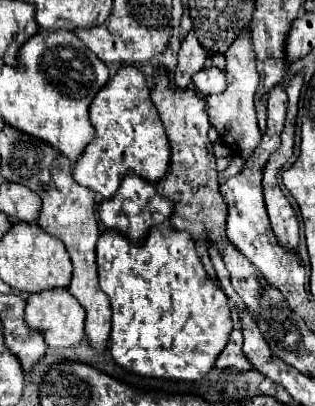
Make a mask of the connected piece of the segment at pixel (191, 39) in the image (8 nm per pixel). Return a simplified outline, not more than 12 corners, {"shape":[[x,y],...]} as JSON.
{"shape":[[187,32],[179,50],[175,84],[187,88],[203,70],[209,52],[195,32]]}

